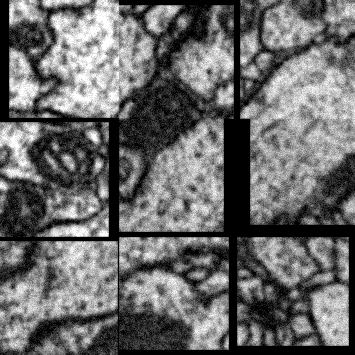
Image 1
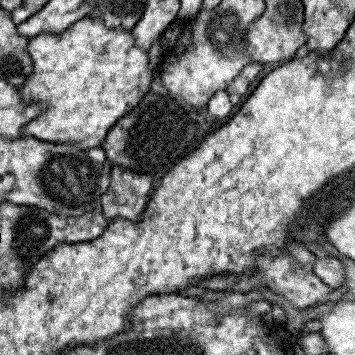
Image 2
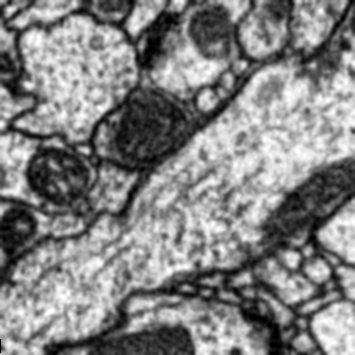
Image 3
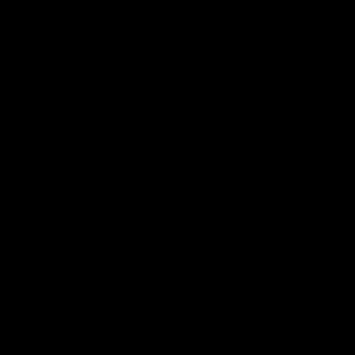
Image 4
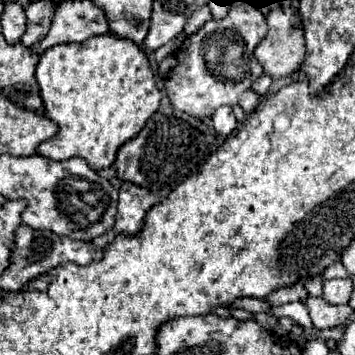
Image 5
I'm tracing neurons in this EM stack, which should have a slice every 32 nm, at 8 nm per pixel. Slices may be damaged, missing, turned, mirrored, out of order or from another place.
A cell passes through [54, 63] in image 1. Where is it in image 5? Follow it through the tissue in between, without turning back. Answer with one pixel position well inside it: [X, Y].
[101, 93]

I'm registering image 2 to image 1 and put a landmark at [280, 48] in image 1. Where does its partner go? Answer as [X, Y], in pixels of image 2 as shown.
[264, 62]

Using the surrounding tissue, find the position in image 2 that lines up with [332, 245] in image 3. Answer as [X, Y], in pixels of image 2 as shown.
[347, 247]

